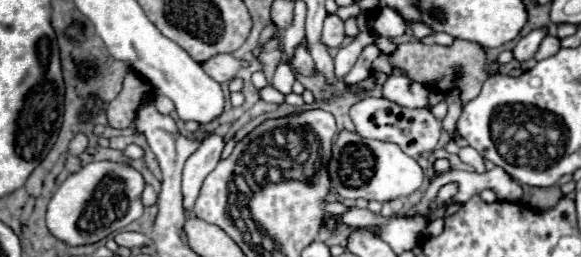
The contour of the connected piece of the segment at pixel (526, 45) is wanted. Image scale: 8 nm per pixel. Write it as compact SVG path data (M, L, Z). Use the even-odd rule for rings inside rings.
M538 27L534 31L530 31L526 37L522 37L518 41L518 45L514 47L514 57L518 61L528 61L534 57L534 53L538 51L542 39L548 35L548 27Z

